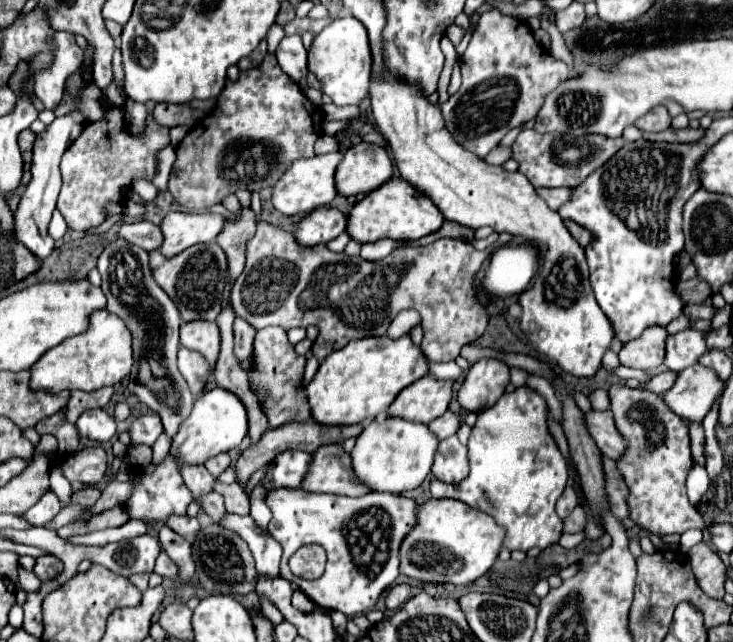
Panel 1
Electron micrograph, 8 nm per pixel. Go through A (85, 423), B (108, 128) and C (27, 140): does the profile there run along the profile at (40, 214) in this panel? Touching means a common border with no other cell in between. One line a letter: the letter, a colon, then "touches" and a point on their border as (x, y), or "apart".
A: apart
B: touches (60, 162)
C: touches (32, 148)

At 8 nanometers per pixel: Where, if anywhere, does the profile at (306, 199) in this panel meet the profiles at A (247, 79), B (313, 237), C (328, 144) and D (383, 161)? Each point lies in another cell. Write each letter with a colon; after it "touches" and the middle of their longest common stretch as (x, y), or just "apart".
A: touches (290, 166)
B: touches (316, 208)
C: touches (328, 152)
D: touches (334, 173)

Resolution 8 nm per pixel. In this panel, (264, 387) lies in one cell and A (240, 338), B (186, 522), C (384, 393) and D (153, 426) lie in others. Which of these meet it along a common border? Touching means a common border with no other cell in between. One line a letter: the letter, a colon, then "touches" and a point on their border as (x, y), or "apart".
A: touches (253, 348)
B: apart
C: touches (307, 403)
D: apart

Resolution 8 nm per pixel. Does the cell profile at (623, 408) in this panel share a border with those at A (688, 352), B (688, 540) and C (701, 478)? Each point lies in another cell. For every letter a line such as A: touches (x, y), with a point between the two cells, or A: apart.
A: apart
B: touches (691, 528)
C: touches (686, 488)

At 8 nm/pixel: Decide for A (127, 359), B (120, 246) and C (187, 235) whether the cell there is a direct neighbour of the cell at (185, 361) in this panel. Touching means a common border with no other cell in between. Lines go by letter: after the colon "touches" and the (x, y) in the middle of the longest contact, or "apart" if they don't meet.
A: apart
B: touches (182, 376)
C: apart

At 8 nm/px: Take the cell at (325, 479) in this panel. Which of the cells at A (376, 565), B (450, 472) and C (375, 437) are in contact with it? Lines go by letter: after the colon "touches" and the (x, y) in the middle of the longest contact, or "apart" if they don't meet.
A: touches (334, 494)
B: apart
C: touches (354, 474)

